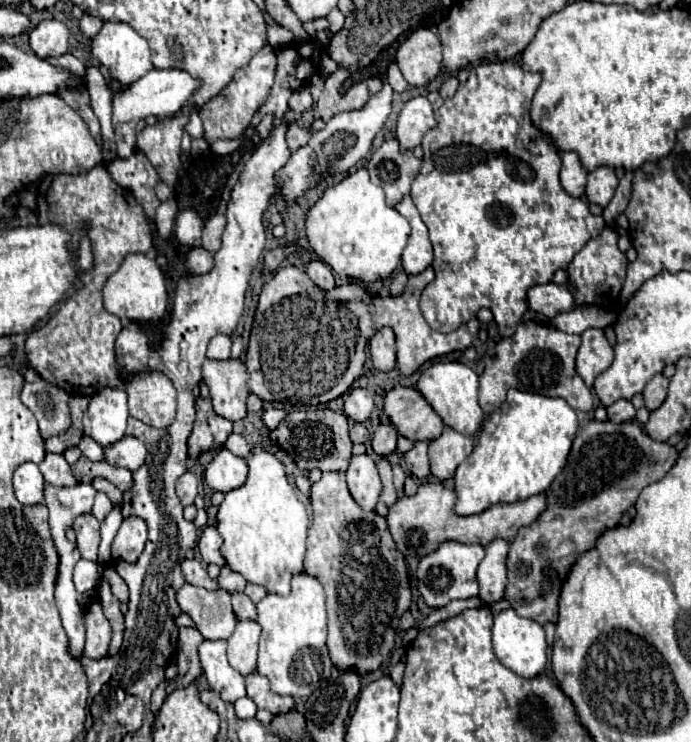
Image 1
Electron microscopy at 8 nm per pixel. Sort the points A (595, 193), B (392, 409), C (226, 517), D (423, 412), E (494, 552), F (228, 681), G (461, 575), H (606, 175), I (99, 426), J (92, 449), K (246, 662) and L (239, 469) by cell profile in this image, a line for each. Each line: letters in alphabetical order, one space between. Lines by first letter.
A H
B D
C
E
F
G
I
J
K
L

